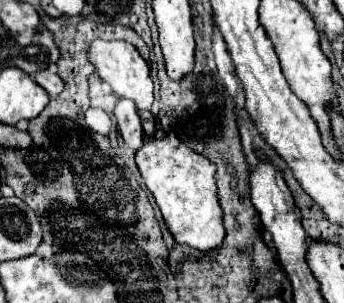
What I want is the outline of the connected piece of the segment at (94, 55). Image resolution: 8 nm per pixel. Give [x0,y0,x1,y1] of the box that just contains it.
[87,39,155,135]

